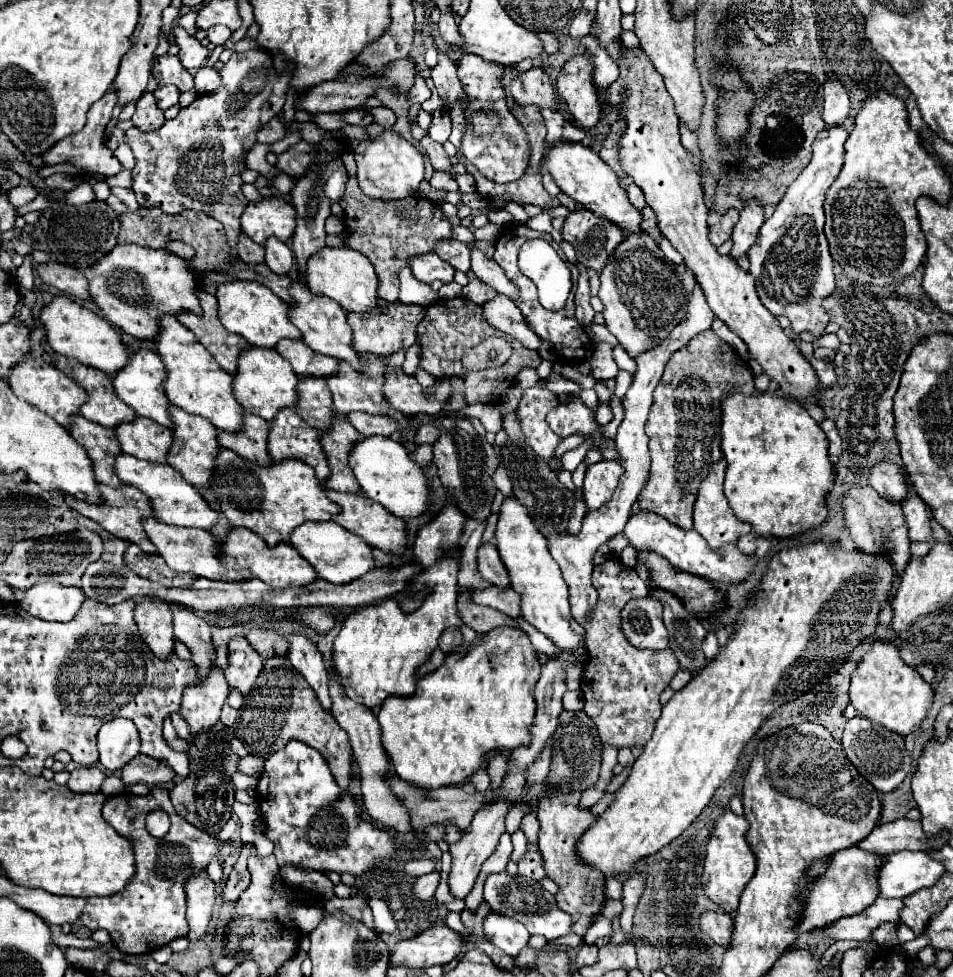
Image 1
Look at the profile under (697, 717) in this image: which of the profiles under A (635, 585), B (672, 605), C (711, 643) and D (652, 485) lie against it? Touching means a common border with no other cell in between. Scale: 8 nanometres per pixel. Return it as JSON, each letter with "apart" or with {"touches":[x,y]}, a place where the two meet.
{"A":{"touches":[653,730]},"B":{"touches":[701,670]},"C":{"touches":[717,655]},"D":"apart"}

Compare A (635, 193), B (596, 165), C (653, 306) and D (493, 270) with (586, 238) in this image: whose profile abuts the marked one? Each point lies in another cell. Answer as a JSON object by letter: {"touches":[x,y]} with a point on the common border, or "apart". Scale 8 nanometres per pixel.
{"A":"apart","B":{"touches":[604,218]},"C":{"touches":[611,254]},"D":"apart"}

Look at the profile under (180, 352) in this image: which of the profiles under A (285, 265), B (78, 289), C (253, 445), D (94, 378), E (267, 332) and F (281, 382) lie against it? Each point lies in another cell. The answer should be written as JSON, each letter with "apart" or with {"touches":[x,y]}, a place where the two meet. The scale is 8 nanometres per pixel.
{"A":"apart","B":"apart","C":{"touches":[238,431]},"D":"apart","E":"apart","F":{"touches":[235,396]}}

